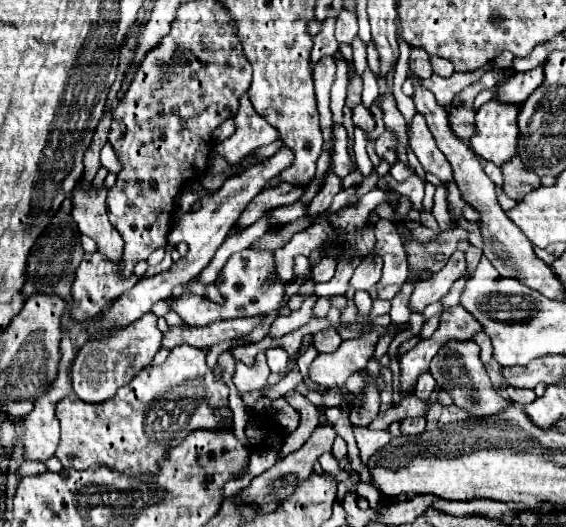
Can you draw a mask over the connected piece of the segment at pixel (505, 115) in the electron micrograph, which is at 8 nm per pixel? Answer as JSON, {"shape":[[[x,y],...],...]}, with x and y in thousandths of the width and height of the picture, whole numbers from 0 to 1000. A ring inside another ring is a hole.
{"shape":[[[882,190],[853,197],[843,209],[843,254],[829,266],[829,281],[853,304],[867,304],[882,315],[896,307],[913,288],[917,213],[920,197],[885,197]]]}

